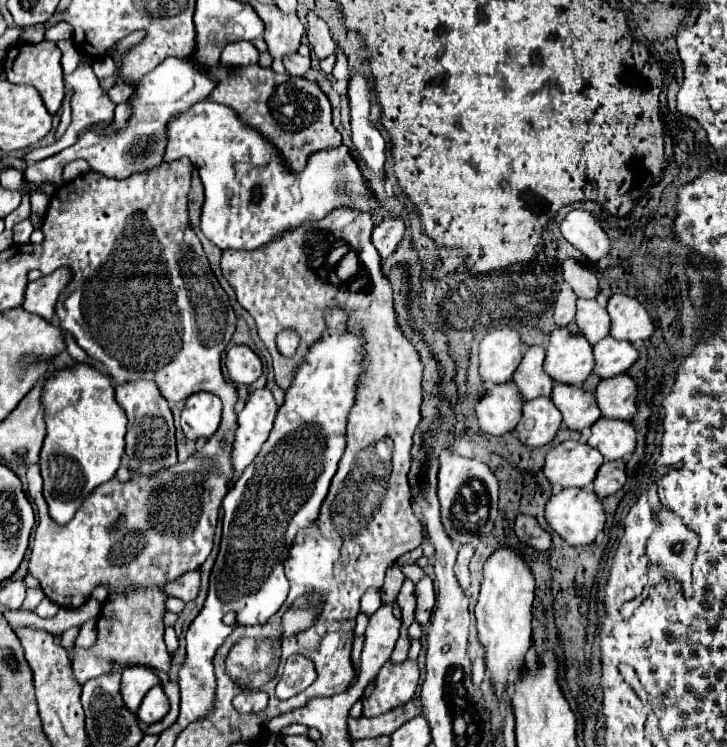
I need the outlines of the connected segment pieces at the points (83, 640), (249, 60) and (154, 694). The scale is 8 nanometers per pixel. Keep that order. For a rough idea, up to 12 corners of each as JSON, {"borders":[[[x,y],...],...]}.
{"borders":[[[97,620],[81,626],[75,646],[91,648],[97,640]],[[251,42],[227,44],[221,64],[237,70],[257,64],[259,52]],[[159,686],[145,694],[139,720],[155,724],[169,712],[169,700]]]}

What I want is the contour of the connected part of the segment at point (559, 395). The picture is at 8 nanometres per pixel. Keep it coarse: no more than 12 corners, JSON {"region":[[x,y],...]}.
{"region":[[555,384],[551,400],[563,424],[591,436],[601,418],[595,394],[579,386]]}

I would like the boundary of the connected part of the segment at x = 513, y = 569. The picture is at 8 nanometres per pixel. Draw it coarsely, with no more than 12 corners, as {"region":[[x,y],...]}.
{"region":[[503,544],[475,606],[497,688],[525,666],[535,578]]}

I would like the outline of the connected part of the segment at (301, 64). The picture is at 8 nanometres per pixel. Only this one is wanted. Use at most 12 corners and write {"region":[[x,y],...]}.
{"region":[[287,54],[283,64],[291,76],[305,76],[309,58]]}

